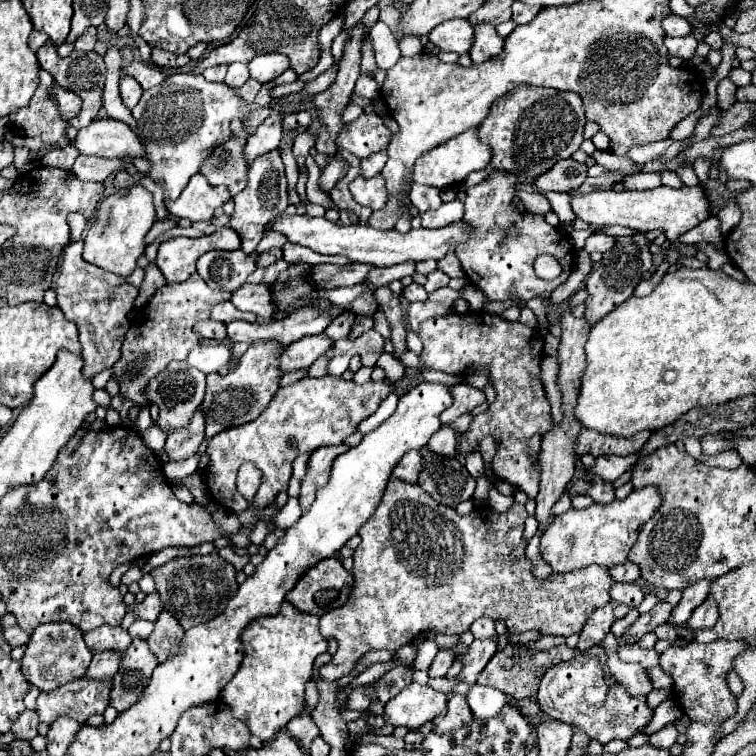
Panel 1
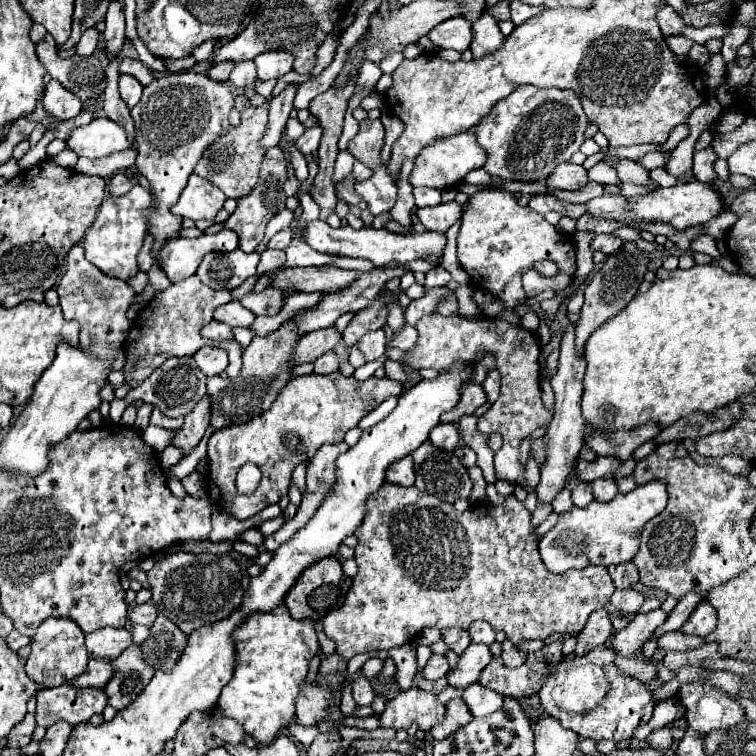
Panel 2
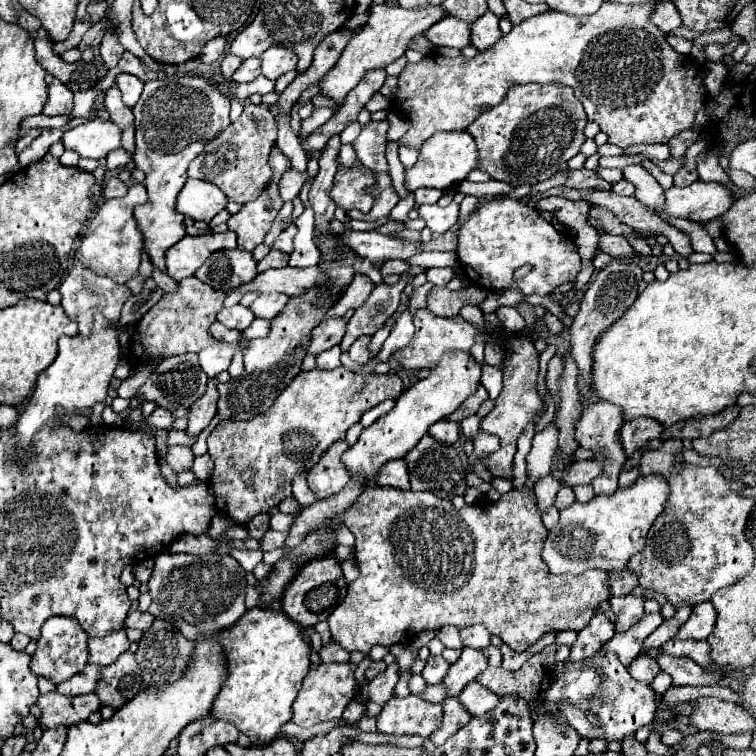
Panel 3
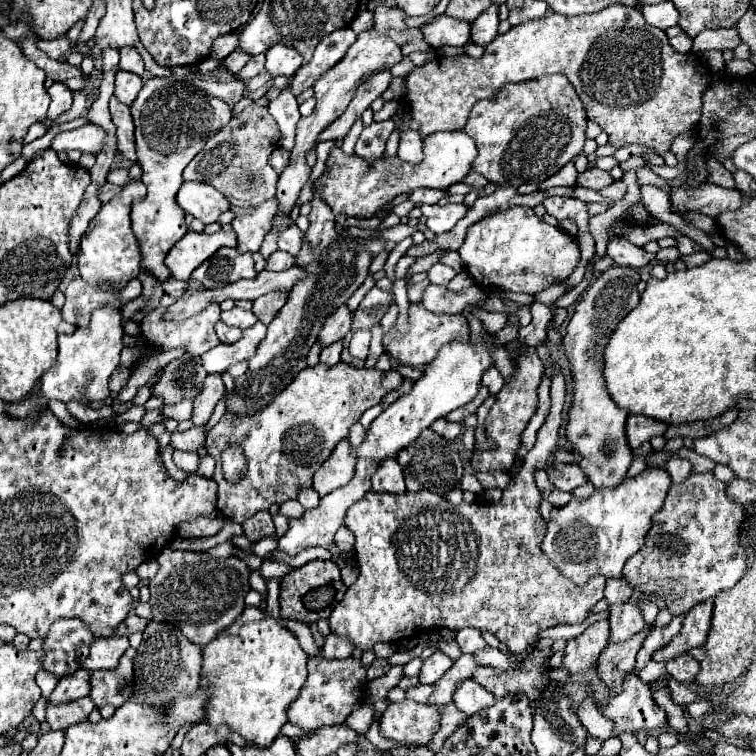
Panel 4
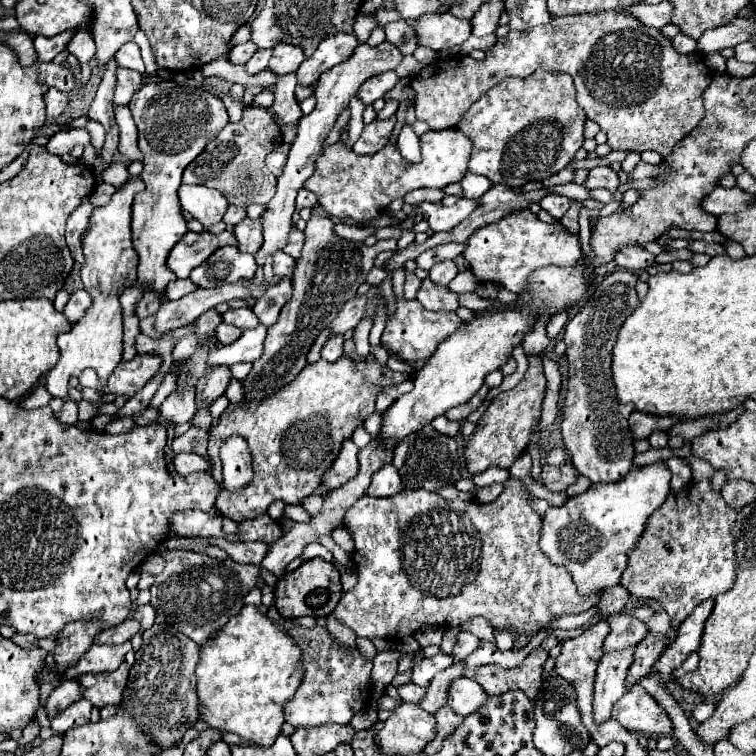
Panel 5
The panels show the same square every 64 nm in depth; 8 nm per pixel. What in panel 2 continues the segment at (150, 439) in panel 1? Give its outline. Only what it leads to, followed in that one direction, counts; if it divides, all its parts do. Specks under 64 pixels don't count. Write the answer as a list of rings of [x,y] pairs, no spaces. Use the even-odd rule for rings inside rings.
[[[152,424],[142,432],[142,440],[148,446],[152,446],[156,452],[162,452],[170,444],[170,438],[172,438],[172,430],[166,430],[166,428],[160,428],[160,426],[152,426]]]

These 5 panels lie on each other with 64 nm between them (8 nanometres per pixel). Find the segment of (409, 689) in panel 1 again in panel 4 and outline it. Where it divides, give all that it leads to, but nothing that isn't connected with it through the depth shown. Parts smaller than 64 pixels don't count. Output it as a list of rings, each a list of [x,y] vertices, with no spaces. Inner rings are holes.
[[[414,700],[388,702],[386,712],[380,716],[380,734],[400,744],[428,744],[440,726],[438,706],[418,704]]]

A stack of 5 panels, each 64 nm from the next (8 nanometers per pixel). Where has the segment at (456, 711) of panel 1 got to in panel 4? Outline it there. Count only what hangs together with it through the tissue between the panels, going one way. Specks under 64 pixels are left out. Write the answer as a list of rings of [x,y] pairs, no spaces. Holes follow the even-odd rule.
[[[448,702],[448,704],[440,706],[440,714],[442,714],[440,728],[438,728],[438,732],[434,734],[434,738],[428,742],[428,748],[434,750],[434,752],[438,752],[438,750],[442,748],[444,740],[446,740],[448,736],[452,736],[452,734],[468,720],[468,716],[466,716],[464,712],[460,712],[460,710],[454,706],[454,702]]]

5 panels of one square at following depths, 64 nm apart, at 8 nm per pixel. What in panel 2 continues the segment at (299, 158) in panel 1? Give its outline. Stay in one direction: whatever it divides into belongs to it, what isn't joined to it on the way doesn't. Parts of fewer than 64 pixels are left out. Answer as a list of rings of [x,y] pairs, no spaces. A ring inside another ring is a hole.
[[[320,126],[308,128],[308,130],[296,140],[296,148],[298,148],[304,156],[308,156],[308,154],[316,154],[320,136],[322,136],[322,128],[320,128]]]

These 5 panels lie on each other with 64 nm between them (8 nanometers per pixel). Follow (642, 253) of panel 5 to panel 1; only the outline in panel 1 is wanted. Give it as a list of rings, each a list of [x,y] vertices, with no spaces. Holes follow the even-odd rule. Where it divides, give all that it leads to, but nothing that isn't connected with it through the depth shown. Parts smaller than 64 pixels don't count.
[[[594,232],[594,234],[586,240],[584,250],[586,250],[586,252],[606,252],[606,250],[612,248],[612,244],[614,244],[614,238],[612,238],[612,236]]]

